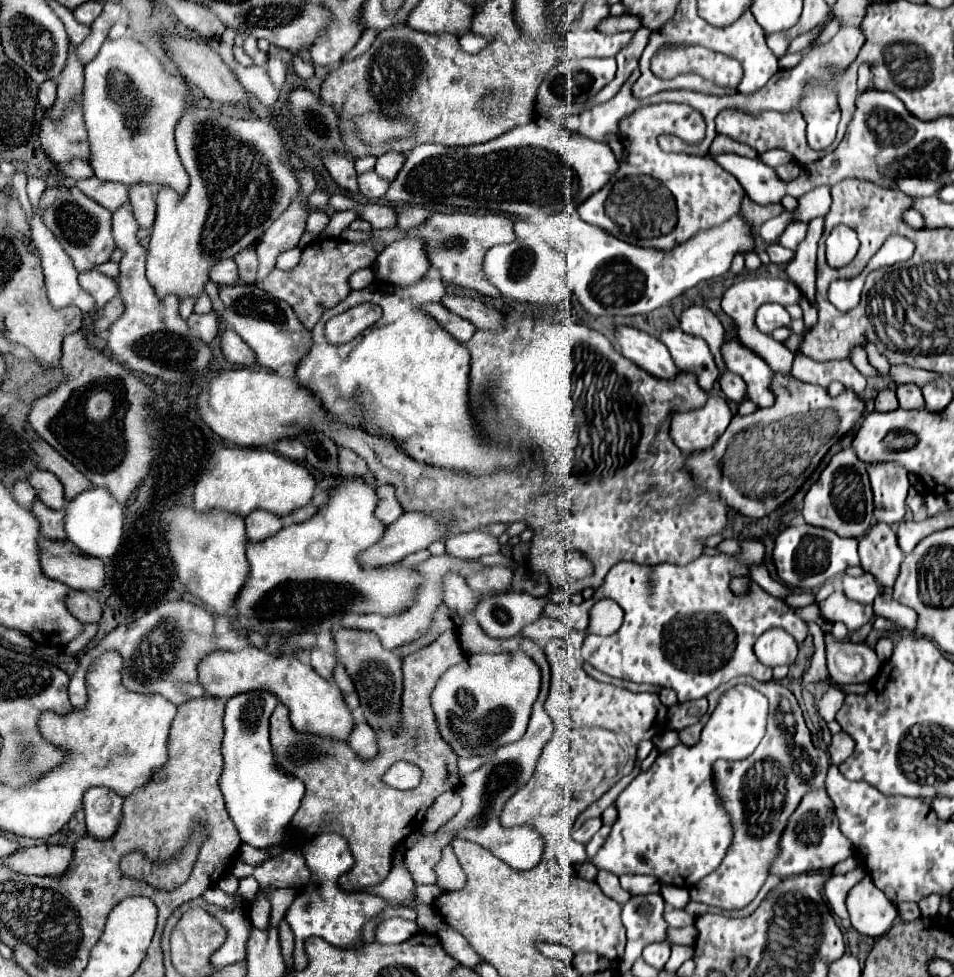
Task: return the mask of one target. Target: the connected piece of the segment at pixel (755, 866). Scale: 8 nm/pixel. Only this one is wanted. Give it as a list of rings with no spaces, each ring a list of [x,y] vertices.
[[[750,676],[736,678],[708,696],[710,710],[716,708],[716,696],[724,694],[724,688],[732,688],[744,680],[770,700],[768,730],[760,746],[746,760],[714,764],[714,786],[722,808],[730,816],[734,838],[718,870],[690,888],[692,900],[712,904],[722,910],[744,908],[756,898],[758,890],[770,876],[770,866],[780,854],[780,838],[786,830],[788,818],[794,814],[806,792],[824,788],[824,778],[830,766],[828,754],[812,744],[812,734],[804,722],[798,700],[788,688],[774,680],[758,682]]]

